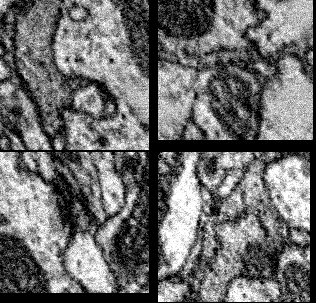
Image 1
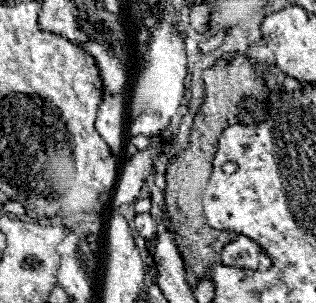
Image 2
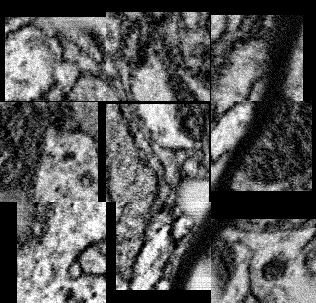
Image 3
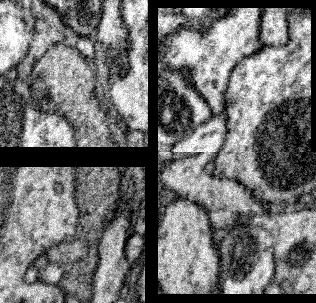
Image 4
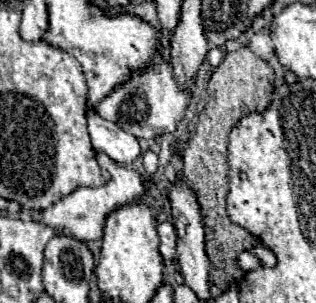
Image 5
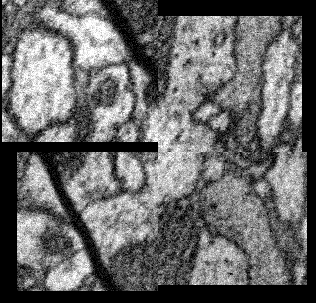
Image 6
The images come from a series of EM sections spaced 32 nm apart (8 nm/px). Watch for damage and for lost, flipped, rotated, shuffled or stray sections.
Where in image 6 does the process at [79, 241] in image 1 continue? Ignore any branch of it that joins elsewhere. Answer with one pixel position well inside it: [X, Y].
[67, 277]

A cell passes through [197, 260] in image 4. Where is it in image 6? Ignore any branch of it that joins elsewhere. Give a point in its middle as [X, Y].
[41, 95]

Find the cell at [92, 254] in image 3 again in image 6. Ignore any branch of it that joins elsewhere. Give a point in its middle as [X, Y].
[219, 124]

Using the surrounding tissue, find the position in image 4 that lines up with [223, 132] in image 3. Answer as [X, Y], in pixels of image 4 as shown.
[198, 140]

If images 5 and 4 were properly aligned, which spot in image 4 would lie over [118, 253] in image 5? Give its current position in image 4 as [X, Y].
[197, 244]

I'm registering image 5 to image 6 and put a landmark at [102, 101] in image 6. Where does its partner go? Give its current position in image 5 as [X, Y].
[74, 275]

